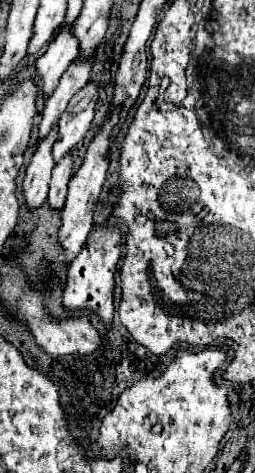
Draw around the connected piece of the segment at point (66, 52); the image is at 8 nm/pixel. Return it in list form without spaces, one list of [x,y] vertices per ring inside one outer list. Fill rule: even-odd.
[[[62,25],[58,35],[50,41],[46,53],[36,61],[38,77],[42,81],[42,93],[52,93],[74,57],[78,57],[78,41],[74,41],[70,25]]]

